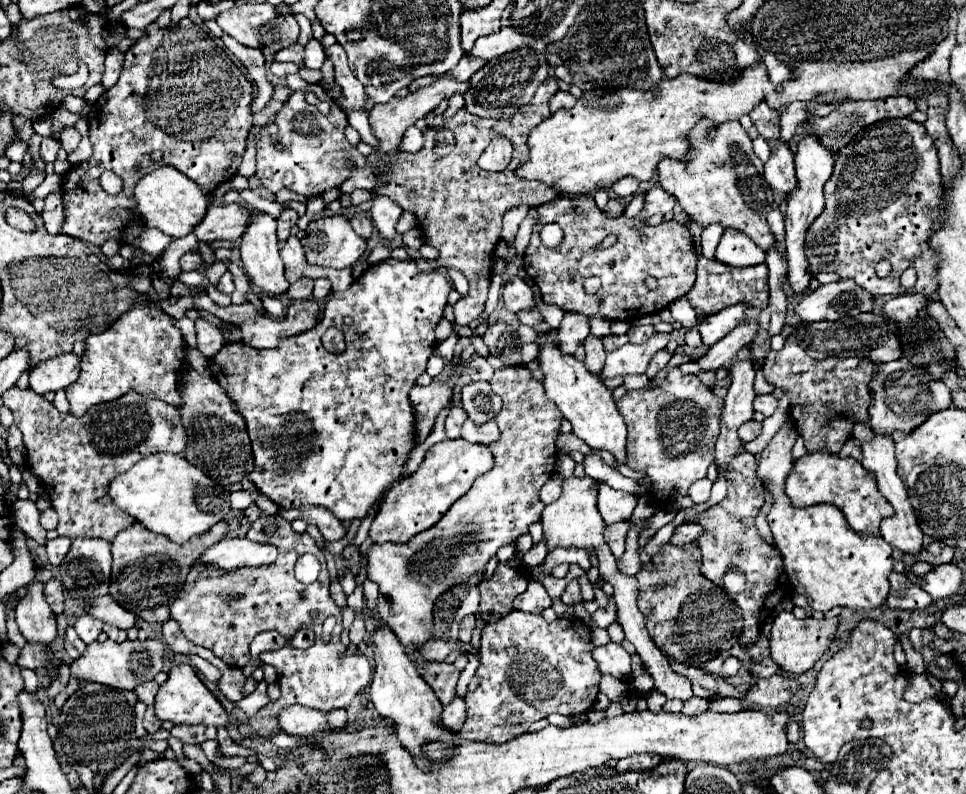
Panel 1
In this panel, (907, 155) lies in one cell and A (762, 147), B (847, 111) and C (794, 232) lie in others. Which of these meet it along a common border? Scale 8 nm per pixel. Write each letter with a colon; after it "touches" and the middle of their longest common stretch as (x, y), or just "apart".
A: apart
B: touches (867, 127)
C: touches (816, 217)

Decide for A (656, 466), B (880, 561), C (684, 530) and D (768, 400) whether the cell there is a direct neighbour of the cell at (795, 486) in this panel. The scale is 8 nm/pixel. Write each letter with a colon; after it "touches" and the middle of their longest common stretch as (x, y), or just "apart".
A: apart
B: touches (821, 504)
C: apart
D: apart

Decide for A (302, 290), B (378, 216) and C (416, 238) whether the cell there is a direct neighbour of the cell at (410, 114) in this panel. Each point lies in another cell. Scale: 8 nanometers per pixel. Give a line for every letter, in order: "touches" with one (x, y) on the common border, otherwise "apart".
A: apart
B: apart
C: apart

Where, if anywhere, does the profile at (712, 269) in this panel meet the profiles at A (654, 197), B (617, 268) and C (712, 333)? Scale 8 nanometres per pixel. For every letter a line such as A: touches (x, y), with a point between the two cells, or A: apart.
A: apart
B: touches (696, 277)
C: touches (725, 307)

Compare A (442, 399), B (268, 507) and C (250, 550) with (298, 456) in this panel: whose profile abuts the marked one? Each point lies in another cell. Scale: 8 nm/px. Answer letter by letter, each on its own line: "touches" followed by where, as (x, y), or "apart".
A: touches (414, 413)
B: touches (270, 499)
C: apart

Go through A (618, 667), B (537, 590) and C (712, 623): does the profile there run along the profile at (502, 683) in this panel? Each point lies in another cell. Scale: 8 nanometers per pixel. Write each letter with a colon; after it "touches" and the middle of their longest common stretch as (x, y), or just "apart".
A: touches (596, 662)
B: touches (526, 612)
C: apart

